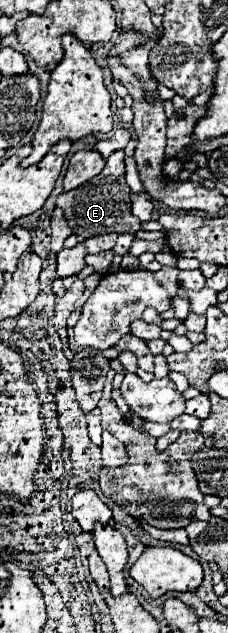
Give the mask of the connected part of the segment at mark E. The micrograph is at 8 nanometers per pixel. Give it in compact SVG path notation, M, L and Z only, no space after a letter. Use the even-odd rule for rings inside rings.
M123 150L111 154L107 158L105 168L101 170L99 176L95 176L95 180L89 180L87 184L83 184L75 190L63 192L57 198L57 206L63 208L69 228L81 240L91 238L95 234L107 234L107 232L117 232L117 234L131 232L131 234L135 234L139 230L137 226L141 222L131 214L131 188L125 182L125 162L123 160L125 160ZM123 226L127 226L127 230ZM129 228L135 228L135 230L129 230Z

